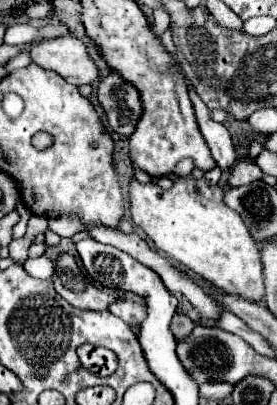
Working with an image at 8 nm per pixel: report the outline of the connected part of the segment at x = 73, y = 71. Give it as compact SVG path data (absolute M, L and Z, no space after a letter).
M53 37L33 43L29 49L31 61L43 69L53 69L73 85L99 81L99 69L91 61L87 47L77 37Z

